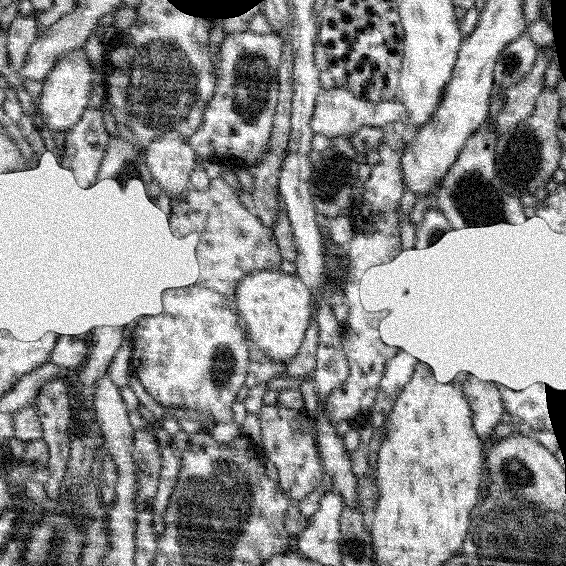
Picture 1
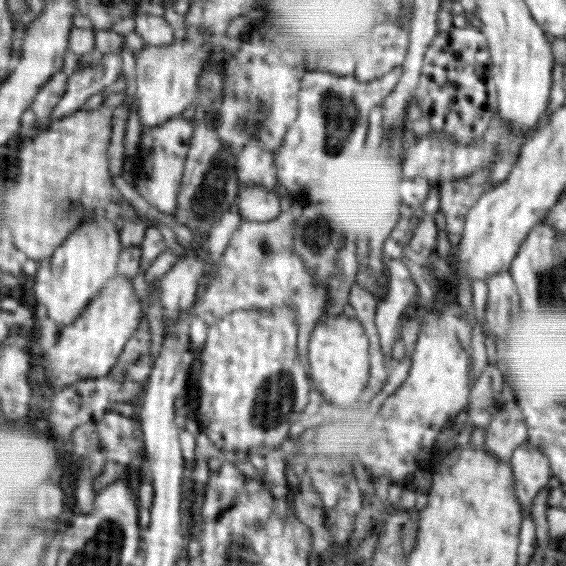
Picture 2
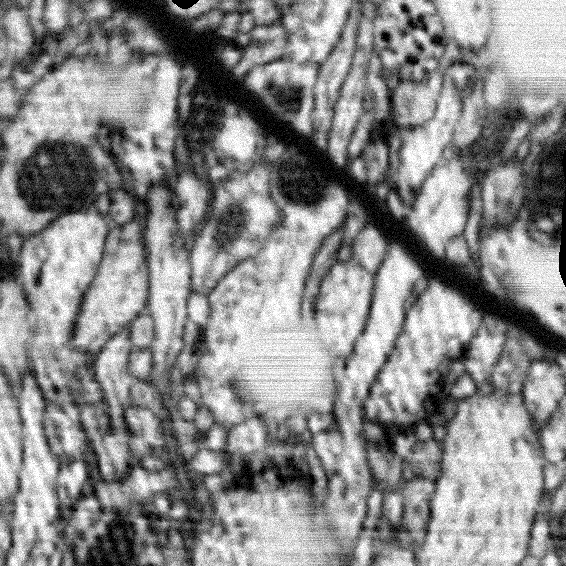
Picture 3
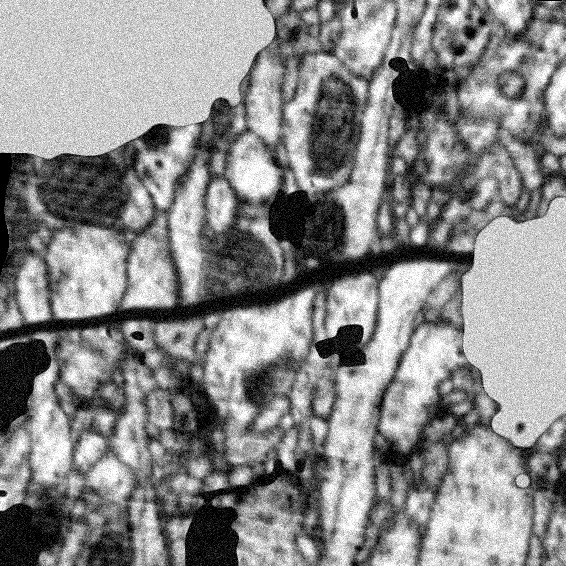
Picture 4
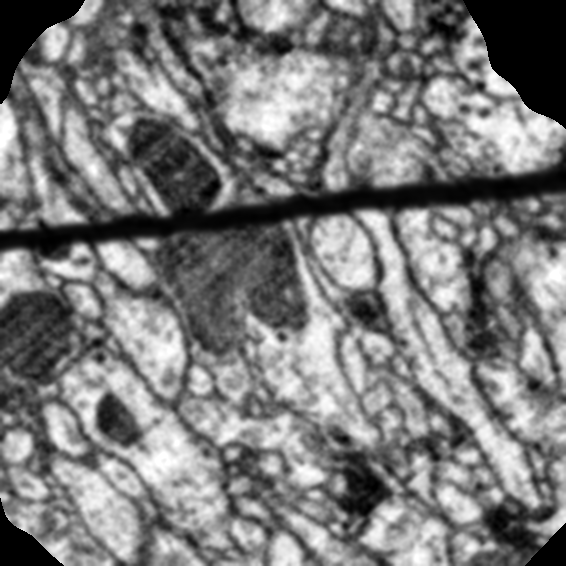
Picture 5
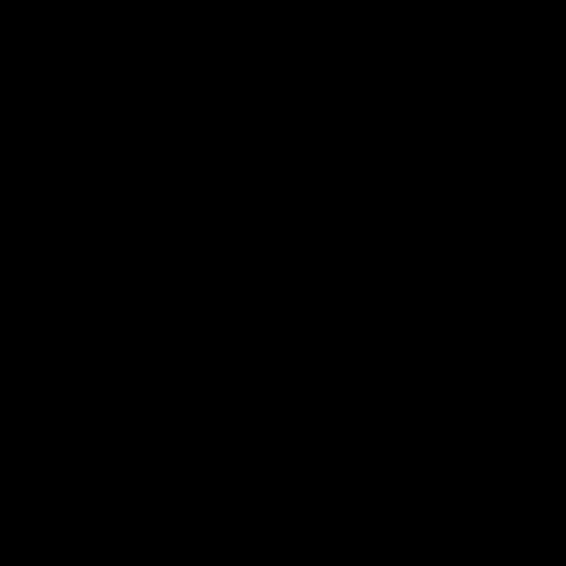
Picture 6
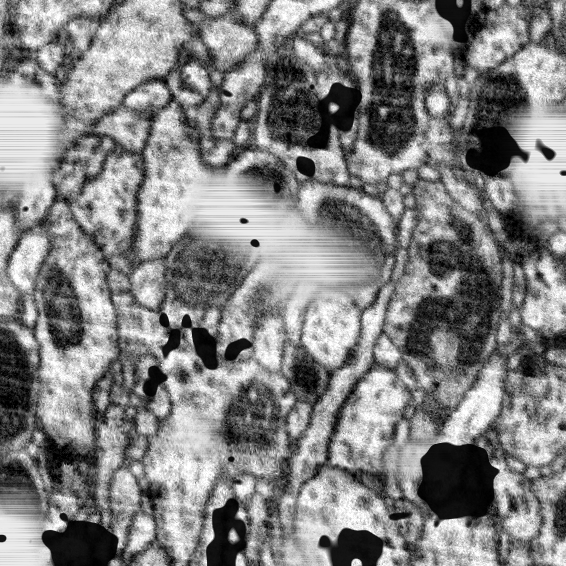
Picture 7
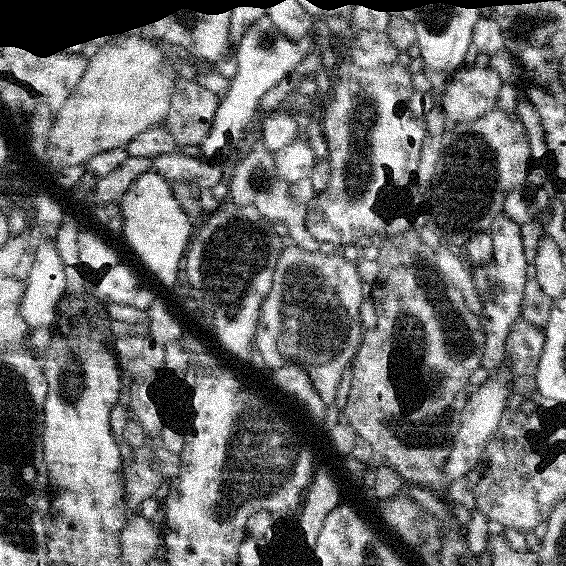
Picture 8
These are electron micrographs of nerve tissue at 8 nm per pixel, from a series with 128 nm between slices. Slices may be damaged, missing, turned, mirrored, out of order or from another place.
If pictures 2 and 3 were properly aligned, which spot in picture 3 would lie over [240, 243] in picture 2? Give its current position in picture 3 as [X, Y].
[229, 196]

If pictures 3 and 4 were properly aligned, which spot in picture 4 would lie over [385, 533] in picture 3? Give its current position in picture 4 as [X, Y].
[383, 544]

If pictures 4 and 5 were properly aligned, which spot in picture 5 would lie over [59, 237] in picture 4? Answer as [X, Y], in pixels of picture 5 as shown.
[63, 396]

